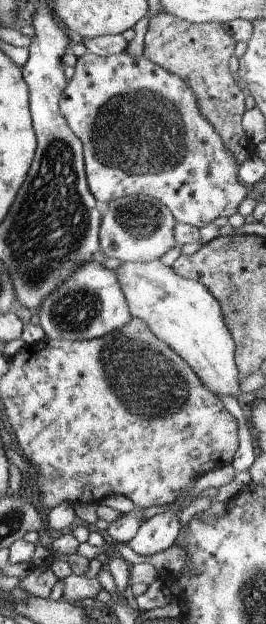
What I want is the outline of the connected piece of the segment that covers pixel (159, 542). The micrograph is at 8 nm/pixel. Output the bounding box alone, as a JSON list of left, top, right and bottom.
[125,510,179,556]

